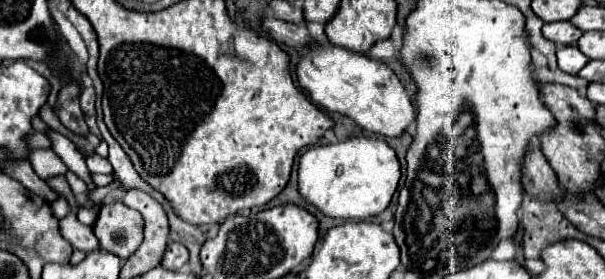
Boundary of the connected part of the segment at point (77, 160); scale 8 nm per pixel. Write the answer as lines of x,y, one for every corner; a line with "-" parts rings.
50,132
50,140
52,140
52,148
54,152
64,160
64,164
82,178
90,190
94,190
94,184
90,180
90,171
87,168
86,162
84,162
84,156
78,152
78,148
62,134
58,132

